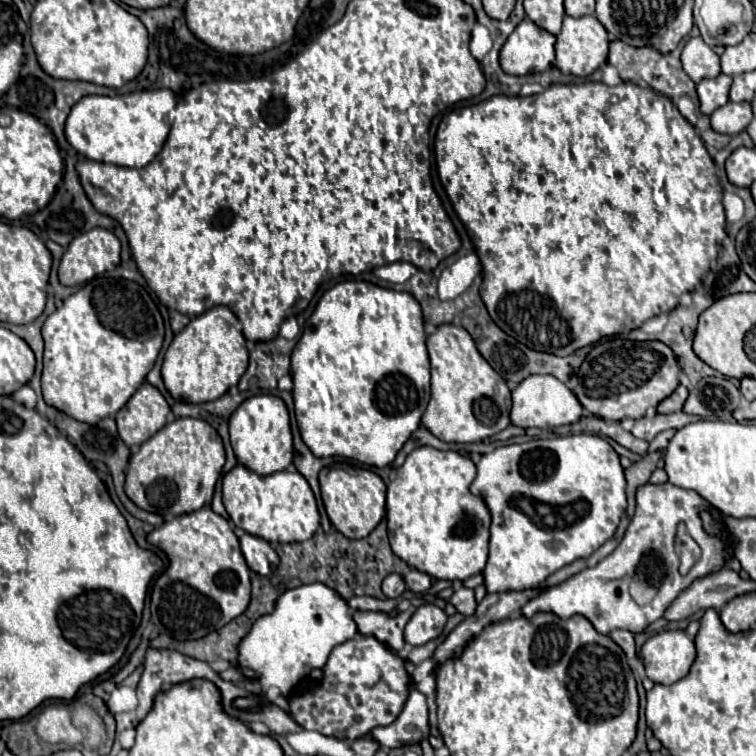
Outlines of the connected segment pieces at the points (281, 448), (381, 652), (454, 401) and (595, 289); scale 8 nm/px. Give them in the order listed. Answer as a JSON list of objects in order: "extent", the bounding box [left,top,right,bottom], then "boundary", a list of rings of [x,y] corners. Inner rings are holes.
[{"extent":[230,395,294,475],"boundary":[[[256,395],[246,399],[230,417],[230,443],[240,465],[258,475],[284,471],[294,457],[290,417],[284,401],[274,395]]]},{"extent":[290,635,412,739],"boundary":[[[356,635],[354,639],[338,645],[332,649],[328,663],[324,667],[324,679],[322,683],[304,695],[292,695],[290,709],[292,709],[292,719],[302,725],[308,731],[318,731],[326,737],[336,737],[336,739],[358,739],[368,735],[374,727],[378,725],[390,725],[402,711],[408,693],[410,693],[412,681],[406,671],[406,661],[396,655],[392,649],[388,649],[382,641],[376,637],[366,637],[366,635]]]},{"extent":[422,325,510,443],"boundary":[[[440,325],[426,341],[432,363],[432,395],[422,425],[442,441],[474,443],[496,435],[510,425],[510,389],[482,359],[464,327]]]},{"extent":[434,81,726,357],"boundary":[[[588,81],[580,85],[550,85],[546,91],[532,97],[496,95],[478,105],[444,115],[434,139],[434,157],[438,177],[482,263],[480,297],[492,321],[510,337],[534,351],[566,357],[602,337],[630,333],[646,319],[670,313],[680,303],[680,295],[692,291],[710,271],[710,263],[718,257],[718,247],[726,237],[722,187],[718,183],[712,157],[708,155],[702,139],[698,139],[694,127],[680,115],[678,107],[666,95],[656,95],[650,87],[638,87],[632,83],[610,87]]]}]

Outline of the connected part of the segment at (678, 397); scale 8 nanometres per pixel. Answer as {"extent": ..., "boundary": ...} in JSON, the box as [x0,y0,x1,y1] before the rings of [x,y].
{"extent":[658,385,688,413],"boundary":[[[678,385],[678,389],[666,397],[660,405],[658,405],[658,413],[670,413],[670,411],[680,411],[684,407],[688,399],[688,389],[684,385]]]}

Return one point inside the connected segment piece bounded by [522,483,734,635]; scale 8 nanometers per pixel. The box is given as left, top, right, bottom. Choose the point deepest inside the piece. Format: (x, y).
(631, 588)

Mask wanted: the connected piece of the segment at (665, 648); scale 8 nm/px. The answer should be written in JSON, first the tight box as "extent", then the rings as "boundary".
{"extent":[642,631,694,683],"boundary":[[[684,631],[656,633],[642,645],[642,663],[654,683],[676,683],[690,671],[694,659],[694,641]]]}

